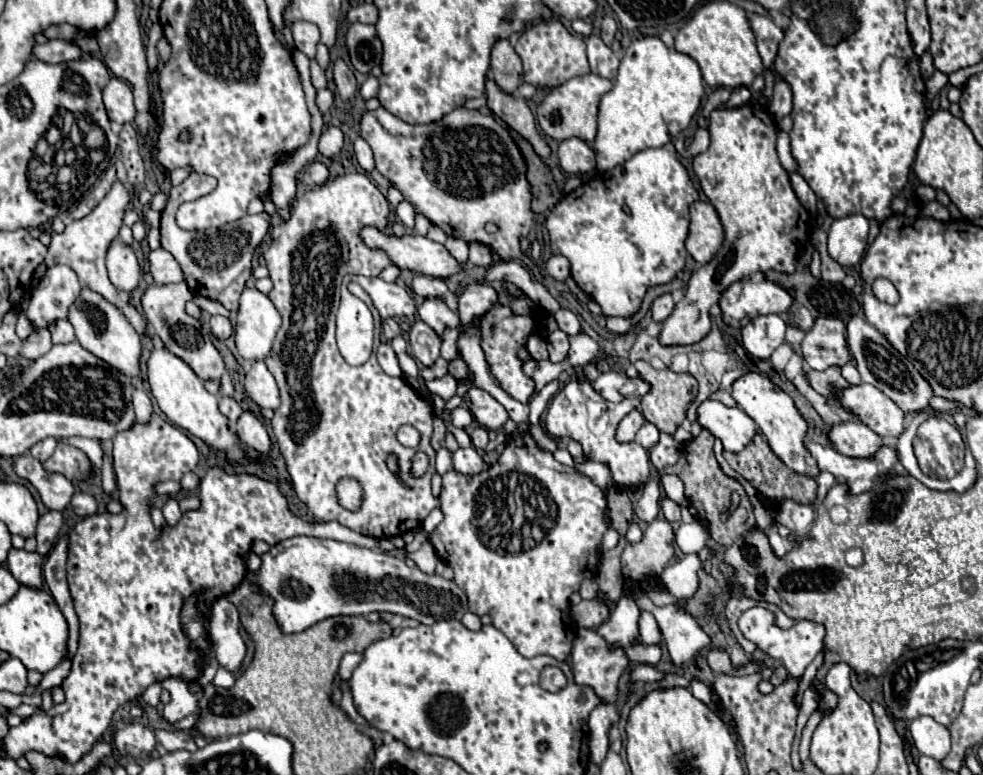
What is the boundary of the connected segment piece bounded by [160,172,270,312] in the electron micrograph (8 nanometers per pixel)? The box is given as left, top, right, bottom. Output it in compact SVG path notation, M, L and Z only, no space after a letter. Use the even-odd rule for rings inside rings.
M192 172L182 184L178 184L170 190L168 206L162 212L162 228L160 228L162 248L168 250L178 260L178 264L184 270L184 280L194 294L204 294L208 298L214 298L222 306L226 306L230 312L236 312L240 292L246 286L246 280L250 276L250 262L252 262L254 250L268 232L270 216L266 212L260 212L254 216L244 216L244 218L236 220L234 224L220 228L218 232L180 230L176 224L178 206L182 204L182 200L198 200L200 196L204 196L208 192L206 184L216 184L216 180L212 176ZM236 292L238 292L238 296L236 296Z

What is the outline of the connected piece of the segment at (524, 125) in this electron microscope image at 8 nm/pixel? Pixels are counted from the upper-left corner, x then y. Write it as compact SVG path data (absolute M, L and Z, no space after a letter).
M488 80L486 84L486 98L488 98L488 108L502 118L512 130L516 130L522 138L526 138L534 152L542 158L548 160L550 158L550 146L540 138L538 130L536 130L536 122L534 116L528 108L528 104L524 102L522 96L510 96L506 92L502 92L492 80Z

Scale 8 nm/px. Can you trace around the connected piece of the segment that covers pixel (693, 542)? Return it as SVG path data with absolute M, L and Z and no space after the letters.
M692 520L688 524L680 524L676 530L676 544L680 548L682 554L692 554L692 552L700 552L710 540L710 532L706 526L702 526L700 522Z

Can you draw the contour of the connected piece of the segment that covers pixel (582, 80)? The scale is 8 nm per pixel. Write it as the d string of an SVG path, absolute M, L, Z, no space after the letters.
M586 74L586 76L578 76L578 78L570 78L568 82L552 88L546 98L538 104L536 110L536 120L540 124L540 128L544 130L546 136L562 142L566 138L580 138L586 140L588 144L596 138L596 116L598 116L598 102L602 98L602 94L612 90L612 82L596 76L596 74Z

